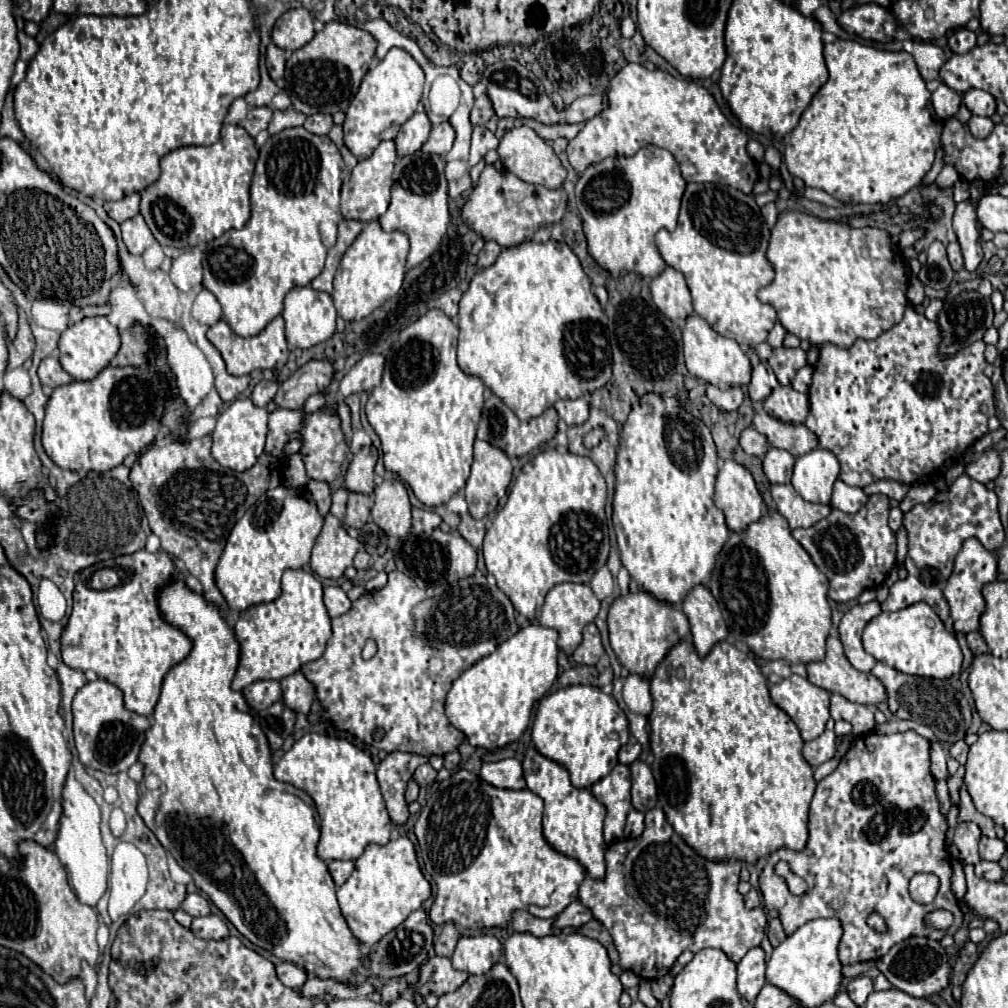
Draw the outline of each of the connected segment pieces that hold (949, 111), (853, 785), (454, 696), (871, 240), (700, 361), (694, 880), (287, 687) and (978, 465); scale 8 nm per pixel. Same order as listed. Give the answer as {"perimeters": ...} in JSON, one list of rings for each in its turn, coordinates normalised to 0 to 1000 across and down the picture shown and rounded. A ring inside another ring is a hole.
{"perimeters":[[[[934,83],[926,91],[924,97],[926,97],[926,107],[928,107],[928,111],[930,111],[930,115],[934,119],[945,117],[949,113],[951,105],[953,105],[953,95],[947,89],[943,89],[941,85],[938,85],[938,83]]],[[[906,724],[888,726],[888,728],[862,726],[848,730],[842,744],[836,748],[832,760],[814,776],[811,776],[811,784],[807,788],[803,802],[803,833],[799,843],[787,845],[775,841],[761,851],[761,857],[753,869],[757,897],[761,903],[765,901],[773,903],[773,913],[781,929],[785,929],[791,921],[809,911],[834,913],[836,919],[836,929],[832,937],[834,956],[872,952],[882,944],[886,937],[896,935],[898,931],[904,929],[918,929],[932,935],[936,929],[945,929],[955,915],[955,905],[949,897],[947,887],[943,885],[943,853],[938,843],[938,823],[939,823],[939,813],[934,808],[934,800],[928,788],[928,772],[922,764],[922,734],[918,734]],[[773,853],[779,853],[785,865],[801,875],[803,879],[801,887],[787,889],[783,885],[779,871],[769,867],[769,857]],[[912,865],[924,865],[934,875],[930,891],[920,899],[910,897],[902,889],[902,873]],[[932,901],[941,903],[947,909],[945,917],[939,923],[922,921],[918,915],[918,909]],[[866,903],[870,903],[878,911],[880,915],[878,927],[872,927],[860,919],[858,911]]],[[[527,619],[523,623],[517,623],[513,629],[509,629],[505,635],[501,635],[489,649],[477,653],[473,659],[469,659],[465,665],[461,665],[447,681],[441,696],[441,708],[445,716],[457,724],[465,738],[471,742],[481,742],[485,746],[491,746],[511,734],[515,734],[525,720],[527,714],[527,702],[537,690],[541,690],[547,683],[547,679],[553,673],[553,627],[549,623],[541,623],[535,619]]],[[[789,208],[777,210],[765,228],[761,256],[769,266],[769,278],[753,288],[753,298],[771,308],[773,319],[785,331],[805,341],[830,341],[842,345],[850,335],[866,337],[896,315],[900,306],[900,270],[896,256],[886,248],[882,232],[872,226],[846,226]]],[[[691,312],[684,313],[678,325],[678,349],[680,349],[680,361],[682,367],[699,377],[701,381],[707,381],[715,387],[719,385],[727,385],[727,383],[739,383],[745,377],[745,359],[741,355],[741,351],[735,347],[735,343],[725,337],[719,335],[715,331],[711,331],[697,315],[693,315]]],[[[648,802],[640,808],[640,825],[630,833],[626,843],[624,833],[616,833],[602,841],[600,851],[600,873],[580,871],[574,879],[574,895],[604,923],[614,944],[614,958],[618,962],[626,962],[638,972],[652,972],[668,960],[668,954],[676,944],[686,942],[689,946],[697,940],[713,940],[723,948],[723,952],[733,954],[759,931],[761,915],[757,901],[741,903],[737,899],[737,889],[731,885],[735,855],[703,855],[701,851],[695,851],[670,827],[656,802]]],[[[293,667],[285,673],[281,673],[277,679],[281,685],[281,698],[285,702],[289,702],[291,706],[305,708],[311,694],[313,694],[311,679],[299,667]]],[[[979,444],[967,458],[963,458],[957,468],[961,474],[979,480],[981,476],[987,476],[993,466],[993,452],[987,444]]]]}

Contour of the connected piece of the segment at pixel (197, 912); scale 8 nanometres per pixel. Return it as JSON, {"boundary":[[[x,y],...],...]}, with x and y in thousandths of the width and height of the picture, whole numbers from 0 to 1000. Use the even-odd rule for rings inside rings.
{"boundary":[[[186,887],[186,891],[180,897],[180,903],[184,903],[189,909],[205,909],[207,907],[207,895],[199,887]]]}

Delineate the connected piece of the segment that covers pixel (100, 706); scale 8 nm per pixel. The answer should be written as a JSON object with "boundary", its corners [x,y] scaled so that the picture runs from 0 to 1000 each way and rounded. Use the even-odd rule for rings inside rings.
{"boundary":[[[106,675],[86,677],[72,692],[72,730],[78,756],[84,762],[116,768],[128,764],[136,756],[138,742],[144,734],[144,724],[150,720],[146,710],[128,706],[122,700],[122,687]],[[130,716],[130,718],[128,718]]]}

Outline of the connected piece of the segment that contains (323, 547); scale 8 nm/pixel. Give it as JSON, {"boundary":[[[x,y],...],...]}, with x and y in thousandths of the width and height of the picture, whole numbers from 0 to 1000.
{"boundary":[[[322,512],[322,520],[309,550],[309,565],[318,573],[338,573],[342,563],[350,560],[350,552],[356,546],[356,538],[348,534],[338,518],[330,512]]]}

